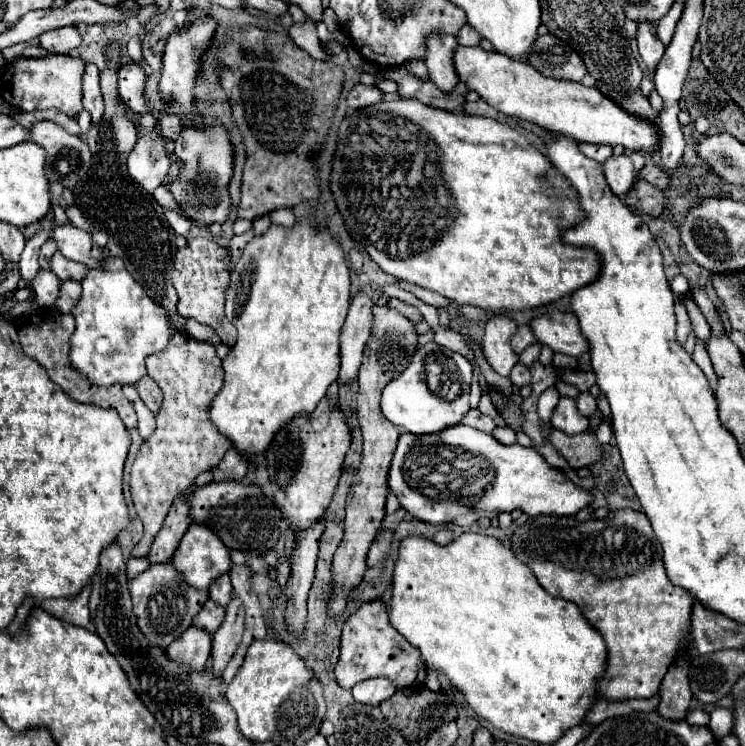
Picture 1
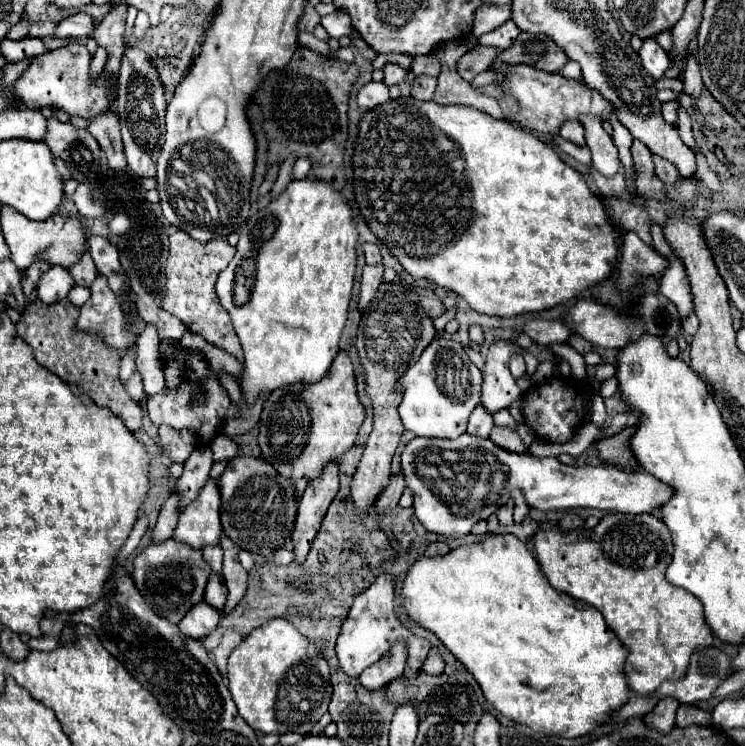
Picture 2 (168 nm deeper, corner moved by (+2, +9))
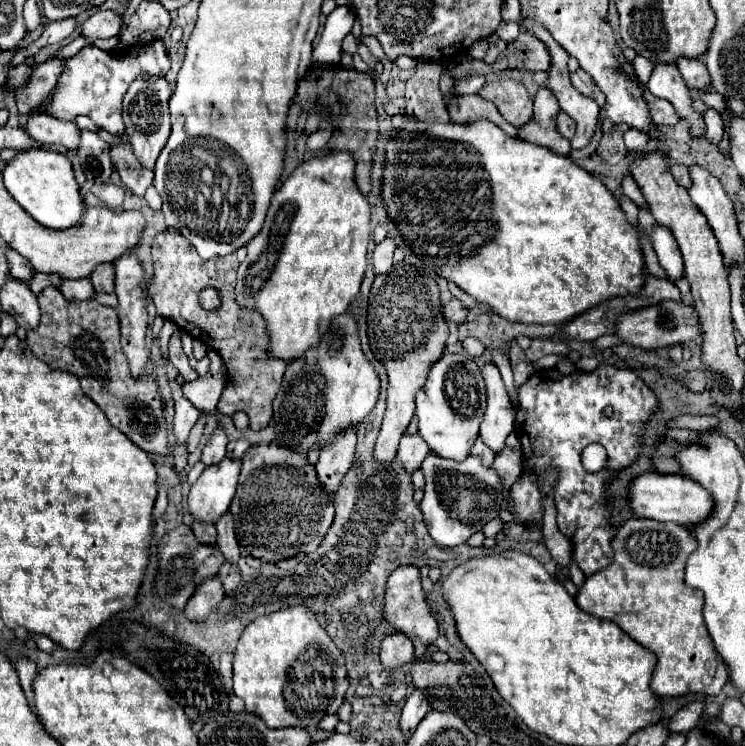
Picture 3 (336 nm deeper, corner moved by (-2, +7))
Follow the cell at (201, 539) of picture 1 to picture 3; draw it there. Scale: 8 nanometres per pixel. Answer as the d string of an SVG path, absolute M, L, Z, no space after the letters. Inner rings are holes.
M227 456L219 464L205 468L199 480L191 486L187 500L193 522L217 524L217 520L229 510L237 488L239 468L241 460L231 460Z

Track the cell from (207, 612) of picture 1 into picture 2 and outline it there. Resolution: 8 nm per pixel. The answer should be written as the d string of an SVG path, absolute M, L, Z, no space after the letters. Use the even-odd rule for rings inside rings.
M211 574L209 582L207 582L207 588L205 588L205 602L211 604L213 608L217 608L219 612L223 610L225 606L225 600L227 600L227 586L221 578L221 574Z

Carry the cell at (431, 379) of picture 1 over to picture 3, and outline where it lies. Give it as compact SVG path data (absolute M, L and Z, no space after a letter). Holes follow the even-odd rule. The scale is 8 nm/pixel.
M445 352L435 364L431 364L425 386L415 398L415 416L419 420L419 434L429 448L451 460L465 460L473 440L479 434L479 424L485 412L485 388L481 368L467 354Z

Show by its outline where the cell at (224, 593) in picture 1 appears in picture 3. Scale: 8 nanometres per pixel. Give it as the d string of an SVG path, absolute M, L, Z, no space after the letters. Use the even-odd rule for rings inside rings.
M195 524L195 528L191 528L197 536L197 540L201 544L211 544L211 546L217 546L217 530L215 526L209 526L209 524Z

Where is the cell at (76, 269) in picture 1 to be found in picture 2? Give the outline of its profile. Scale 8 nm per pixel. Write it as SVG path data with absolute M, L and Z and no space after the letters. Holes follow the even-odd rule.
M85 252L83 256L81 256L81 260L75 264L75 266L71 266L69 268L69 274L75 278L75 282L79 284L79 286L91 286L91 282L97 278L97 268L95 268L95 262L93 262L93 258L91 258L91 254L89 252Z

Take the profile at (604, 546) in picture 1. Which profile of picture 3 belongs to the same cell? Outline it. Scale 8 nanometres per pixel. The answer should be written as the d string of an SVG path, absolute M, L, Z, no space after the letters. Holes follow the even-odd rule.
M631 518L617 528L615 538L611 540L611 548L613 562L607 568L587 576L583 586L579 588L575 596L579 608L597 618L609 618L635 642L639 642L643 648L651 650L657 656L657 664L651 676L651 690L657 696L677 698L689 692L707 692L709 696L719 694L729 680L729 672L723 664L723 658L717 654L703 622L703 594L699 590L687 588L683 582L685 560L695 550L695 540L689 530L675 522L663 524L655 520Z

